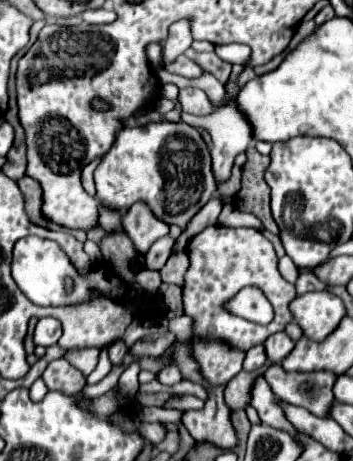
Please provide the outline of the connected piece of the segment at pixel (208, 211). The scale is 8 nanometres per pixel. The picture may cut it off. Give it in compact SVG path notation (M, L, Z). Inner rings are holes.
M214 196L214 198L212 198L206 206L202 206L200 212L190 220L188 228L182 230L182 234L176 238L174 248L176 248L178 252L184 252L186 246L188 246L188 242L190 242L196 234L200 234L200 230L204 230L206 226L212 226L212 224L218 222L220 210L222 210L222 200L220 200L218 196Z

